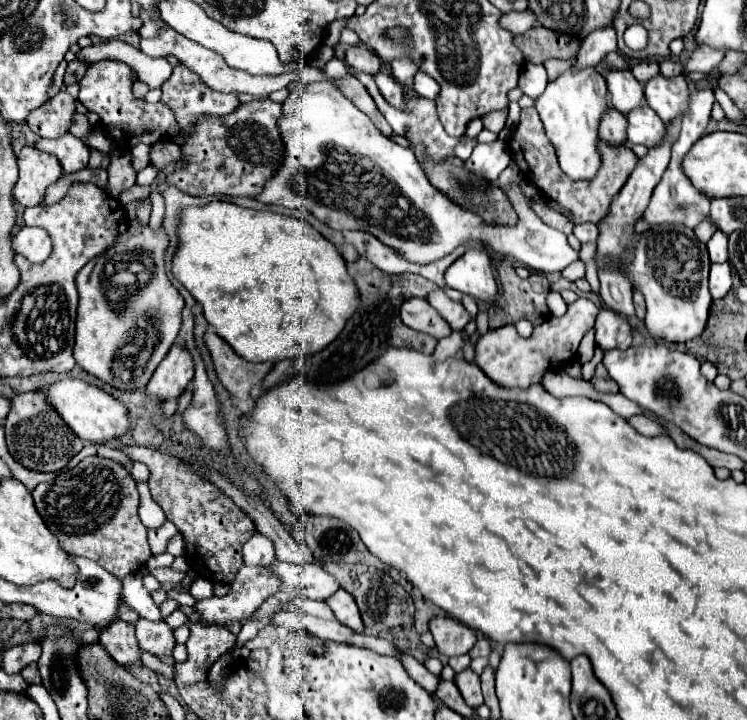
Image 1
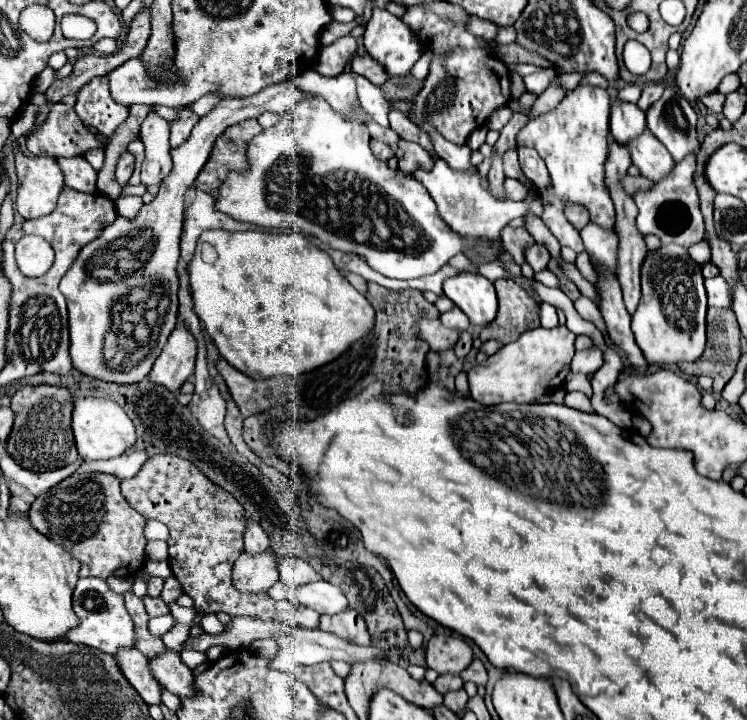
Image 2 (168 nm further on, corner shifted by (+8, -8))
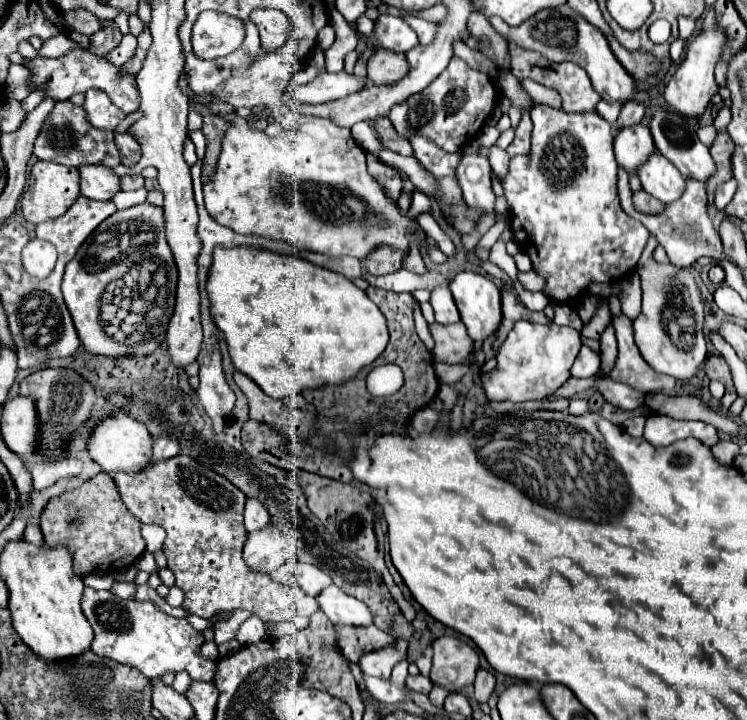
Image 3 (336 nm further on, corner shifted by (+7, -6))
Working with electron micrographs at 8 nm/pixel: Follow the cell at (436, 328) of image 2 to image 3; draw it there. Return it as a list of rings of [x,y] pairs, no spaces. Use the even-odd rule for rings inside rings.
[[[433,322],[429,328],[435,340],[435,348],[433,348],[435,362],[461,364],[473,352],[473,340],[467,334],[463,322],[447,324],[447,326]]]

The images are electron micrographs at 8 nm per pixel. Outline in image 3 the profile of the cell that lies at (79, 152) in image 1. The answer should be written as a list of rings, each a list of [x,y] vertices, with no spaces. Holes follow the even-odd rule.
[[[79,166],[81,196],[91,200],[111,200],[119,192],[119,178],[107,166]]]

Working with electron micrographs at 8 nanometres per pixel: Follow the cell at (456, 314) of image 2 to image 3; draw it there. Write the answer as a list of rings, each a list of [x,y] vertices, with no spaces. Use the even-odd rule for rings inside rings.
[[[443,286],[443,290],[433,290],[429,302],[433,304],[435,320],[439,324],[453,324],[453,322],[461,320],[459,310],[457,310],[457,306],[453,302],[453,294],[451,294],[449,286]]]

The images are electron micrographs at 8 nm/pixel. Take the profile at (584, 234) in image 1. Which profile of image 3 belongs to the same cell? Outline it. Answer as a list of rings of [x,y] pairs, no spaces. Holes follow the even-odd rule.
[[[537,104],[531,108],[531,120],[533,120],[533,134],[531,134],[531,156],[525,156],[525,164],[515,164],[515,158],[511,160],[509,174],[503,178],[503,190],[507,196],[507,202],[511,206],[509,218],[511,218],[511,230],[515,230],[515,242],[521,246],[521,250],[533,260],[533,270],[541,274],[547,280],[547,286],[543,294],[551,300],[551,304],[571,304],[579,298],[579,294],[587,288],[589,282],[617,282],[623,274],[635,270],[637,260],[647,244],[649,232],[643,228],[641,222],[635,222],[635,218],[627,216],[619,204],[617,196],[617,160],[613,154],[613,134],[611,134],[611,124],[601,118],[597,112],[565,112],[565,110],[555,110],[545,104]]]

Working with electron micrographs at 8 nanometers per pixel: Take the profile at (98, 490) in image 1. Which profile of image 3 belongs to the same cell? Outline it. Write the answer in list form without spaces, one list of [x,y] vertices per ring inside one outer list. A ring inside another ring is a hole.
[[[107,472],[97,474],[71,492],[51,498],[41,512],[39,526],[49,546],[67,544],[75,556],[73,570],[77,576],[87,576],[97,570],[117,572],[133,566],[145,552],[141,522],[127,510],[127,506],[123,506],[115,480]]]

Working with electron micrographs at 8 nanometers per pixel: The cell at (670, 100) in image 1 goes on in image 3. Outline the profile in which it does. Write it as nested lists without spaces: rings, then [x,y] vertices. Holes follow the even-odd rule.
[[[657,108],[651,114],[649,128],[651,128],[657,150],[665,158],[669,158],[685,178],[695,178],[705,182],[715,172],[711,156],[709,156],[709,148],[697,138],[697,120],[683,116],[673,108]]]

